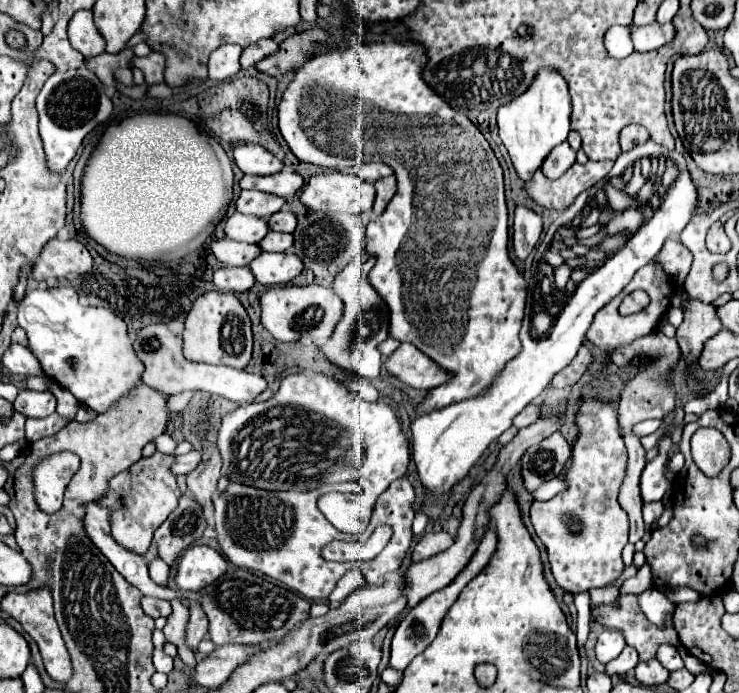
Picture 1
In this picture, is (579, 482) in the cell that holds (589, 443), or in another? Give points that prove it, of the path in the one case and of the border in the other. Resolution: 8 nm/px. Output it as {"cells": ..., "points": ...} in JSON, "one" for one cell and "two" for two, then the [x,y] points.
{"cells":"one","points":[[591,463]]}

